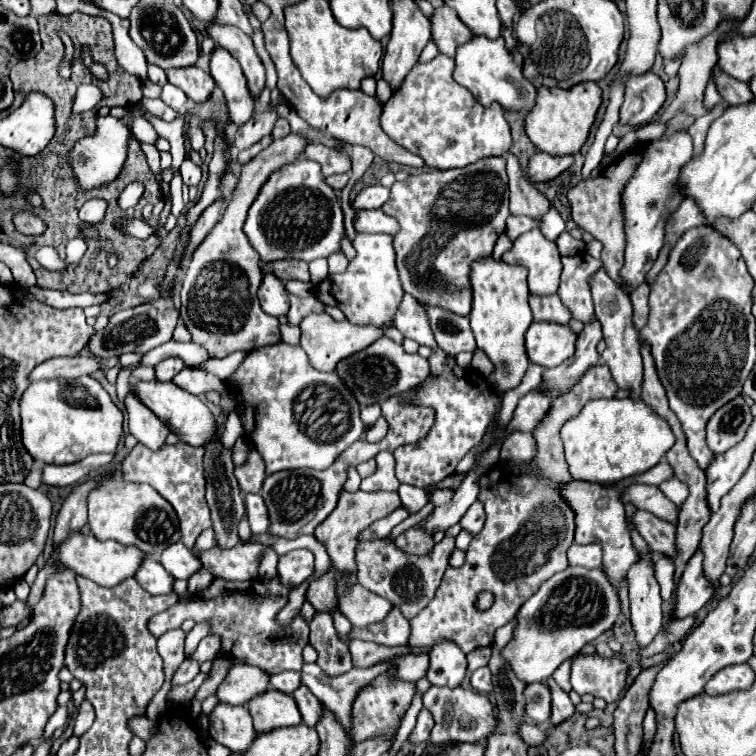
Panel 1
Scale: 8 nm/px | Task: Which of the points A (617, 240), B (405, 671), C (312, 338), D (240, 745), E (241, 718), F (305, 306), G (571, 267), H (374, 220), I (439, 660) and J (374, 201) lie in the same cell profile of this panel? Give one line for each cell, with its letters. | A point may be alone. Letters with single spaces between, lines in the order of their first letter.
A
B
C
D E
F
G
H
I
J

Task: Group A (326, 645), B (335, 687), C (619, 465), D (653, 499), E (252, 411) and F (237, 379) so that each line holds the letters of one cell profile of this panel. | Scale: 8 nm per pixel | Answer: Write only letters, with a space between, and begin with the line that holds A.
A
B
C
D
E F

